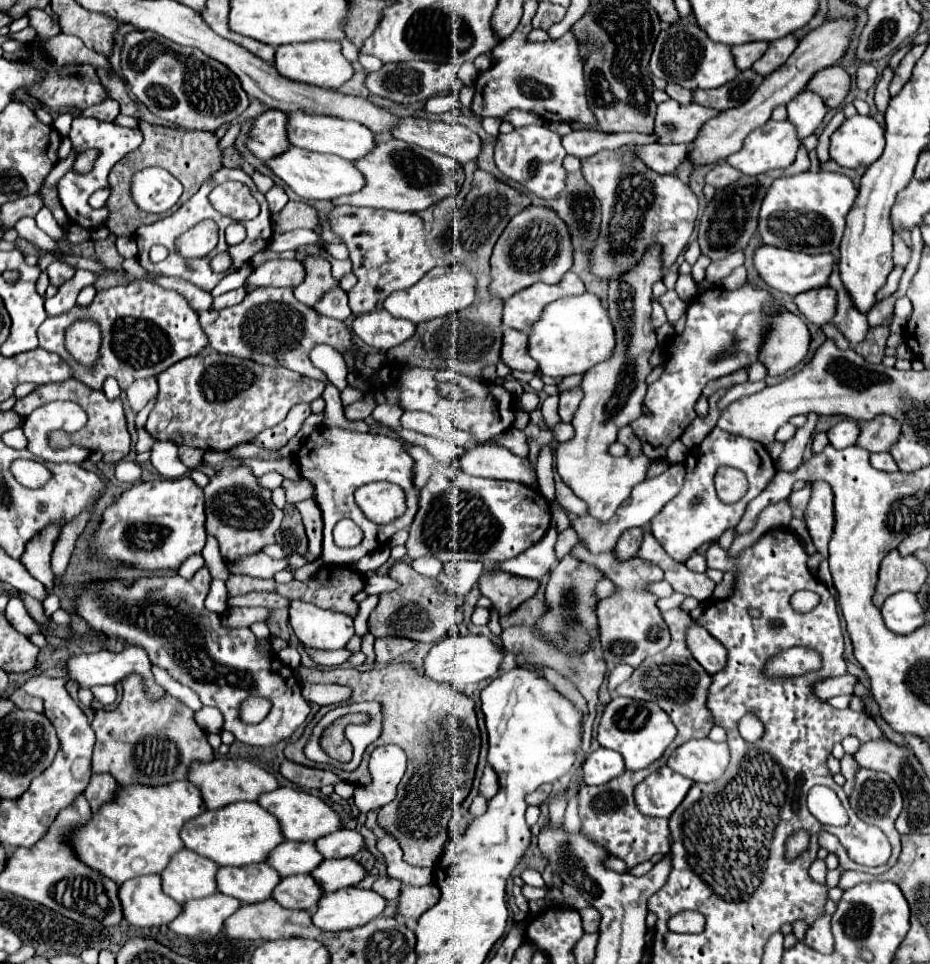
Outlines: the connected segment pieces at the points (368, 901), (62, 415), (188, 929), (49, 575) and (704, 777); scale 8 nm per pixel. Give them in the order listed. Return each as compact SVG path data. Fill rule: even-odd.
M345 887L325 893L313 913L313 925L325 931L345 931L369 923L385 909L385 899L373 891Z
M53 401L53 403L47 403L47 405L35 409L35 411L33 411L29 417L25 417L25 421L23 421L23 431L25 431L27 439L29 439L29 447L27 447L27 449L29 449L33 455L37 455L37 457L41 457L41 459L45 459L45 461L83 463L83 461L89 457L89 451L87 451L85 447L81 447L81 445L69 445L69 447L65 447L65 449L53 449L53 447L49 445L49 435L51 435L53 431L57 431L57 429L61 429L61 431L65 431L65 433L77 433L77 431L81 431L81 429L85 427L85 421L87 421L87 413L81 409L81 405L77 405L77 403L73 403L73 401Z
M213 893L195 901L185 901L183 911L179 913L179 917L175 917L175 921L169 923L169 929L185 937L217 935L225 919L233 915L239 905L239 899L221 893Z
M49 525L49 529L43 529L37 537L29 541L29 545L25 547L25 553L21 555L21 563L37 581L45 585L47 595L51 595L55 587L55 575L51 571L51 553L59 531L61 529L57 529L57 525Z
M693 739L677 747L667 767L671 767L675 773L689 777L691 781L715 781L723 775L723 771L729 765L729 749L727 743L705 739Z

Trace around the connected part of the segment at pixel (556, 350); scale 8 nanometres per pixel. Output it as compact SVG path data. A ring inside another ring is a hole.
M593 293L577 297L563 297L545 307L537 325L529 333L529 355L537 361L537 373L563 379L573 373L585 373L593 365L611 357L615 347L615 333L607 311Z

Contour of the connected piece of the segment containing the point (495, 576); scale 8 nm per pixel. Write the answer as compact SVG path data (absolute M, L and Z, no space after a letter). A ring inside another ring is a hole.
M481 573L479 591L483 597L491 599L499 615L513 611L523 601L531 599L539 587L539 581L513 577L511 573Z

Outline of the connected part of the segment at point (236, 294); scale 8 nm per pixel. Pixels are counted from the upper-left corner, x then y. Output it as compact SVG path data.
M239 287L239 289L233 289L233 291L227 291L219 297L213 299L213 309L223 309L223 307L231 307L231 305L237 305L243 301L243 297L247 295L245 287Z

